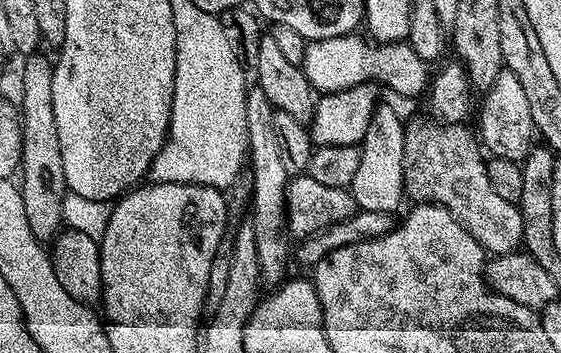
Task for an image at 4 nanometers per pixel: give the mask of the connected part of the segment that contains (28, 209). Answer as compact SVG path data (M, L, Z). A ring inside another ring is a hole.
M42 53L25 56L22 67L22 103L20 118L22 120L22 166L20 168L20 190L24 201L24 213L28 216L28 229L39 241L50 241L59 234L63 226L62 201L68 193L64 165L60 157L60 137L56 134L56 113L52 109L52 77L54 63L46 60Z

